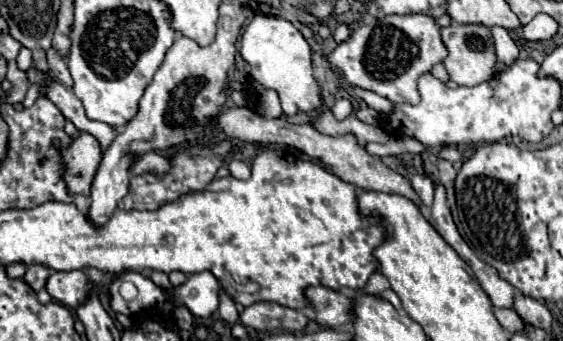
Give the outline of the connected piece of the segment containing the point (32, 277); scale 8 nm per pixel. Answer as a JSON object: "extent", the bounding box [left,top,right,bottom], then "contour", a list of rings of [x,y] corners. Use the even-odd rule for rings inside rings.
{"extent":[22,265,50,293],"contour":[[[30,265],[28,271],[26,271],[26,275],[22,277],[22,281],[28,283],[34,293],[38,293],[46,285],[48,275],[50,275],[48,267],[44,267],[44,265]]]}

